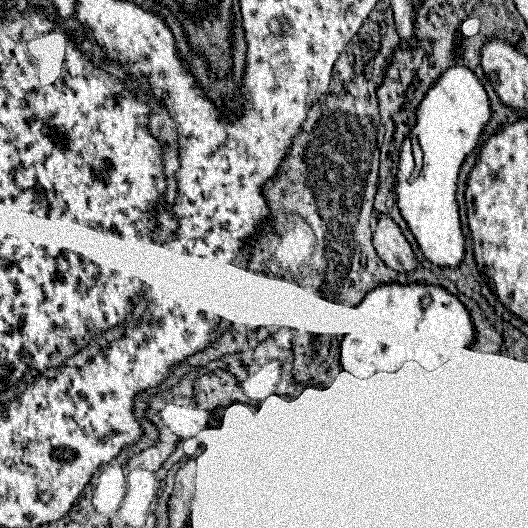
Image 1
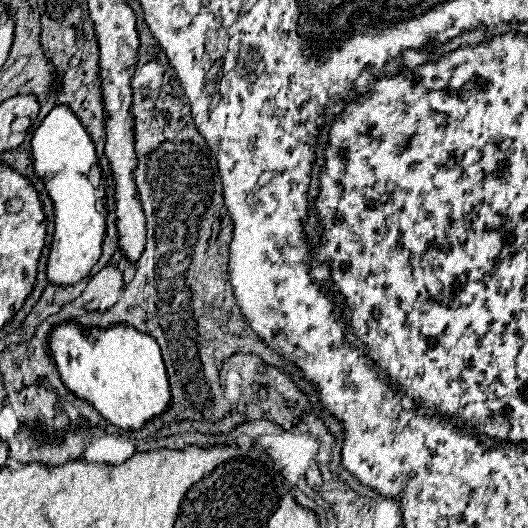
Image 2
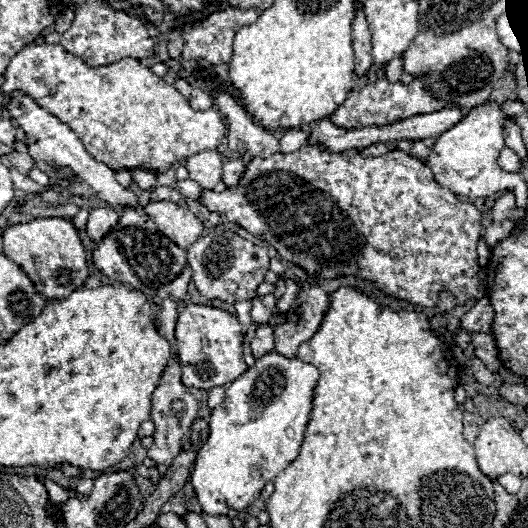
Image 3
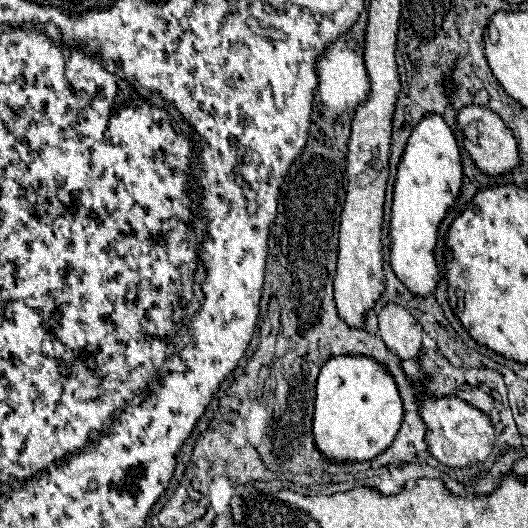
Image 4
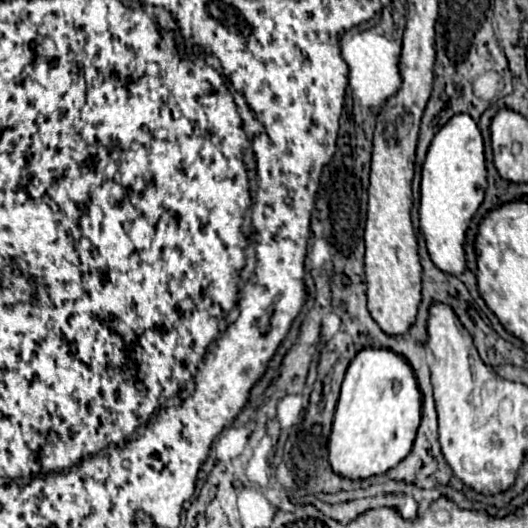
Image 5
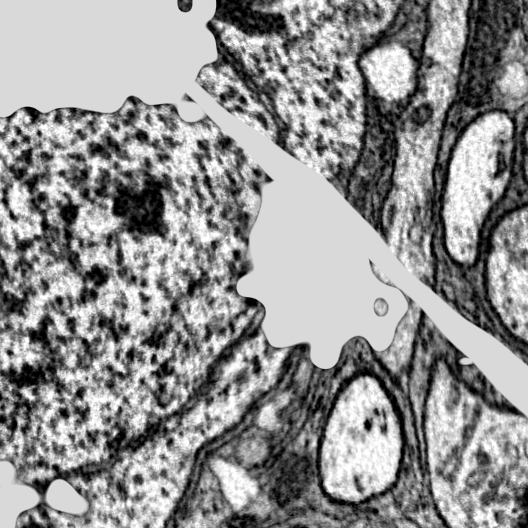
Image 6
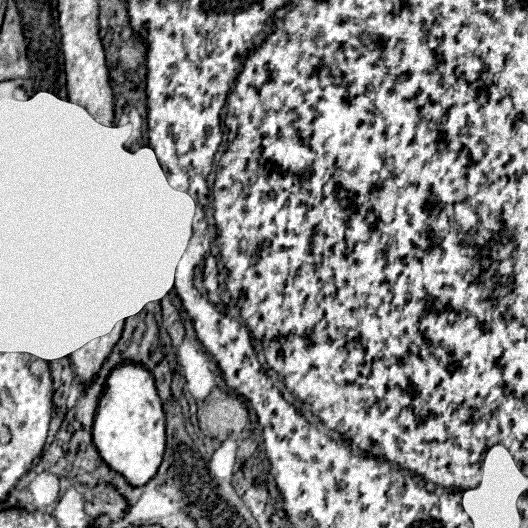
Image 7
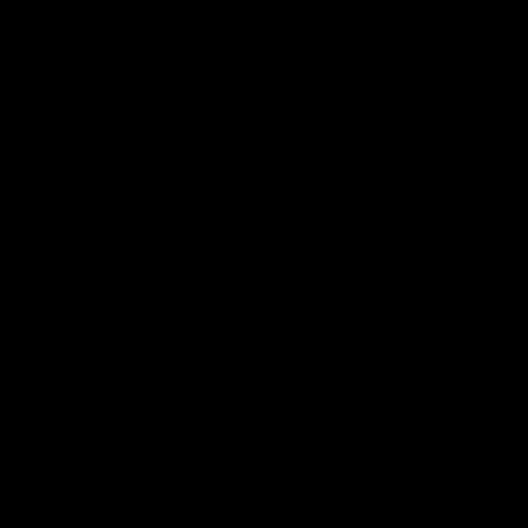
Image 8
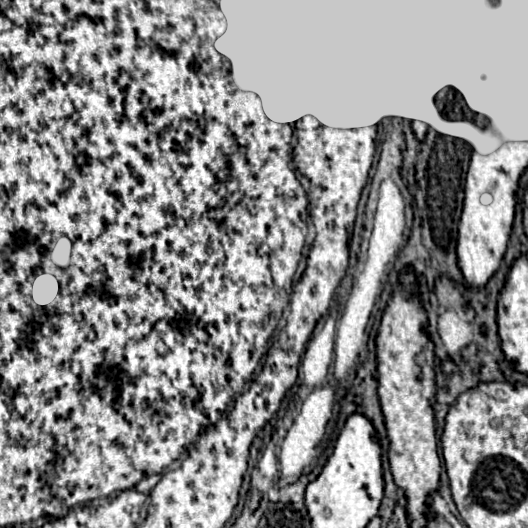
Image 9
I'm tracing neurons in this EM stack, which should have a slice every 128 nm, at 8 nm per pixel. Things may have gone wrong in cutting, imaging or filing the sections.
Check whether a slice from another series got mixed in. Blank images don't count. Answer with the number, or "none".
3

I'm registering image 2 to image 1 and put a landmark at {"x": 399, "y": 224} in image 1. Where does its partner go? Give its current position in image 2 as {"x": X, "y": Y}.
{"x": 112, "y": 250}

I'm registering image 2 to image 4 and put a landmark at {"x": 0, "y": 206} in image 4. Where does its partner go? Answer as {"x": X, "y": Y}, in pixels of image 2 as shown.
{"x": 498, "y": 176}

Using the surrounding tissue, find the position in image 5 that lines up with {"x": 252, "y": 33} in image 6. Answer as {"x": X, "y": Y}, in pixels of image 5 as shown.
{"x": 249, "y": 32}

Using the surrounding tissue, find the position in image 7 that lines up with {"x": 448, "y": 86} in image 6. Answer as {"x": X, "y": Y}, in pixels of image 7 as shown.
{"x": 73, "y": 61}

